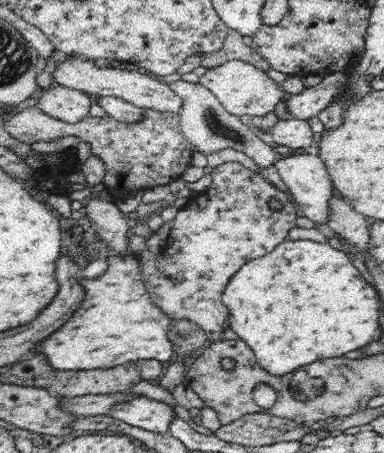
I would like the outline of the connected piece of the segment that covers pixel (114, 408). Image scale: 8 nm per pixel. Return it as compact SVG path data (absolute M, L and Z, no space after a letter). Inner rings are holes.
M136 396L112 404L106 414L111 418L124 421L132 427L161 434L169 431L169 421L175 413L168 404L162 401Z

